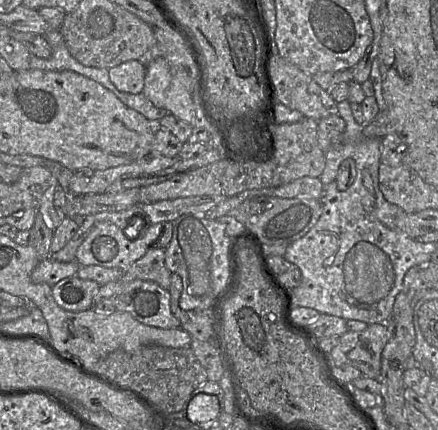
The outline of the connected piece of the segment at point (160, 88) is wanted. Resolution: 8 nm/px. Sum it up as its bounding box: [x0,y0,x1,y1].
[144,57,196,124]

